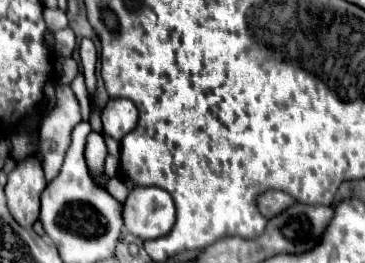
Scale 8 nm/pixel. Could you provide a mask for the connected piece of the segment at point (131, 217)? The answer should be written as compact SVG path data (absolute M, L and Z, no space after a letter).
M133 188L129 198L125 200L125 228L143 240L163 236L173 228L173 220L175 220L173 198L169 196L169 192L161 188Z

